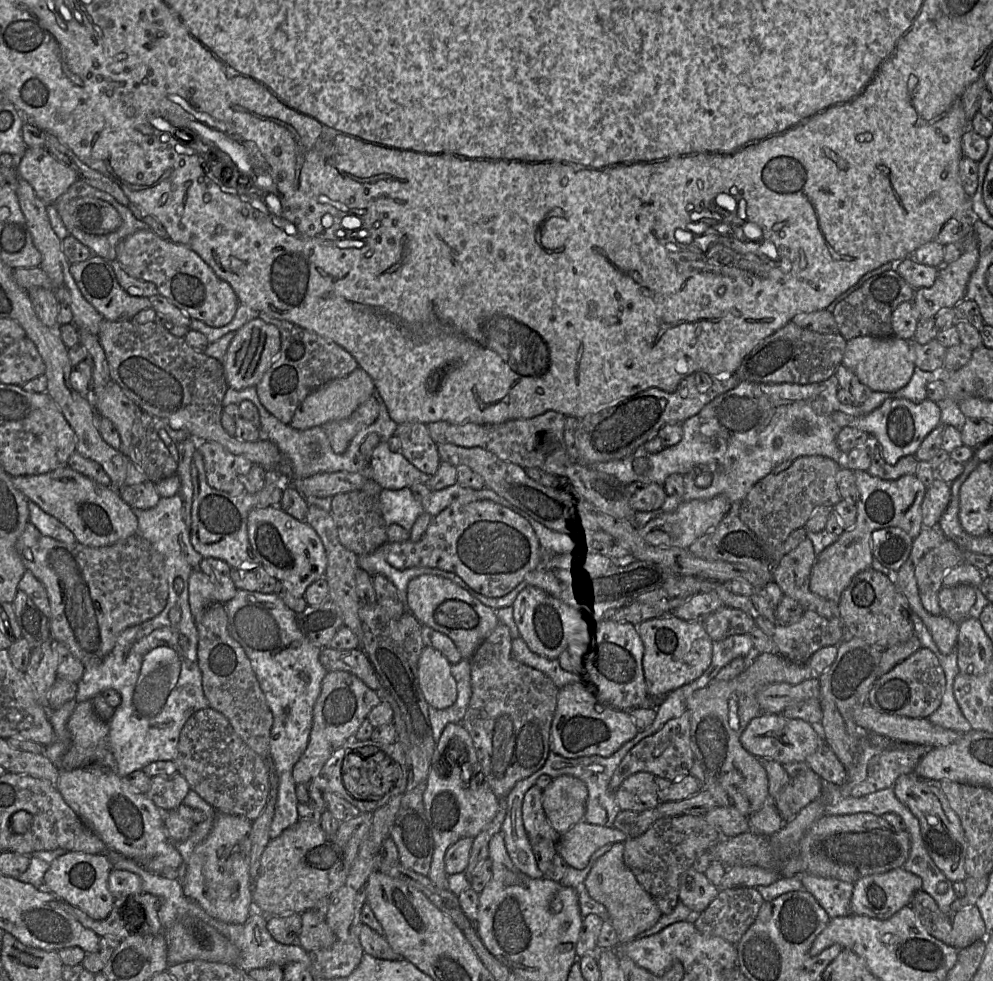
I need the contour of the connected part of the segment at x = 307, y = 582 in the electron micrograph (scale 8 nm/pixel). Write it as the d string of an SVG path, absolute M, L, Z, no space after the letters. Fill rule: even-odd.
M267 507L254 509L248 516L248 537L251 547L260 560L261 566L290 587L293 595L304 597L307 588L317 579L325 578L327 568L327 555L323 542L317 532L307 522L295 519L280 507Z

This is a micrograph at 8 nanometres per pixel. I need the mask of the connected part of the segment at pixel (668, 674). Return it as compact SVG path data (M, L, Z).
M673 614L649 619L638 625L644 645L642 659L646 689L651 697L667 693L700 677L712 661L713 640L703 623L682 620Z

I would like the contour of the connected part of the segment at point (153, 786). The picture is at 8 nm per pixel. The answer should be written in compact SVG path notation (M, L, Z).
M178 772L170 776L158 775L151 778L146 797L162 811L176 809L190 791L185 778Z

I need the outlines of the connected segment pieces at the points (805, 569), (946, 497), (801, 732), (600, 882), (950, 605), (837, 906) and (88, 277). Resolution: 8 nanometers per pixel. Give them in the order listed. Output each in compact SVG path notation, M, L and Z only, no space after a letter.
M807 537L780 560L773 571L773 582L779 585L784 595L799 602L805 611L842 623L839 603L810 590L810 575L816 558L813 543Z
M936 477L926 490L921 505L923 527L938 526L939 520L951 499L950 484Z
M760 713L747 725L740 736L742 746L757 758L766 758L782 765L803 762L822 744L819 725L811 725L801 719L786 718L782 713Z
M624 843L612 844L610 850L597 859L585 879L585 887L589 895L608 910L609 922L616 930L619 945L627 944L640 933L653 927L662 916L655 901L624 863L623 855Z
M970 584L943 586L937 594L943 616L958 624L969 618L969 612L976 602L976 587Z
M802 874L800 877L803 888L816 899L830 919L852 914L852 883L811 874Z
M96 254L85 261L70 264L69 271L84 298L104 319L109 321L129 321L138 312L152 307L149 298L128 294L117 281L110 261Z

